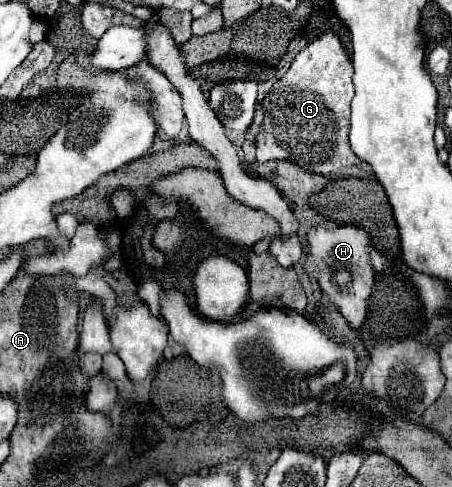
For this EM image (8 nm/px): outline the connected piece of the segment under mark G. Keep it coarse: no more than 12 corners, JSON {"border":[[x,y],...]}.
{"border":[[307,45],[263,99],[257,163],[333,175],[349,147],[351,59]]}

